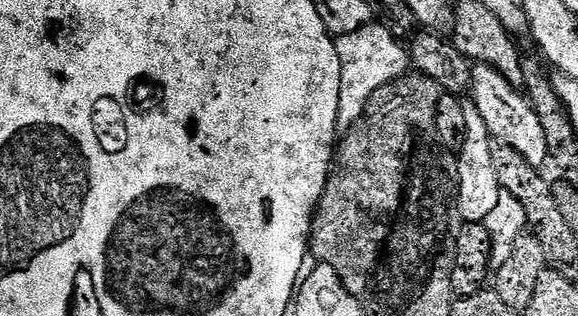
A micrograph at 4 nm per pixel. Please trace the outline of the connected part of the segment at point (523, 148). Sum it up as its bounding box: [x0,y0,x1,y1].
[471,64,550,169]

